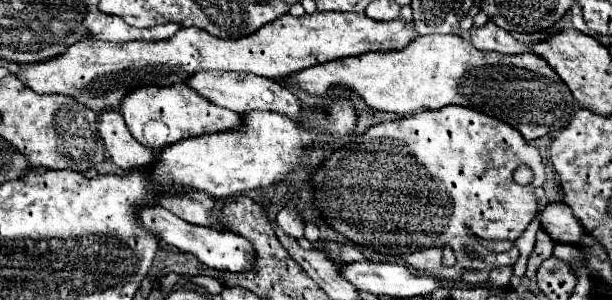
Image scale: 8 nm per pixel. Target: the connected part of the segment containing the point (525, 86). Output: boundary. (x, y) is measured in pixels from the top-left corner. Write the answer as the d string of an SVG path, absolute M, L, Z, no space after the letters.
M452 35L414 37L398 51L372 51L320 63L292 73L284 79L284 85L320 97L334 87L344 87L356 93L368 107L400 115L462 105L516 127L526 141L564 129L574 115L570 89L542 57L484 53Z

